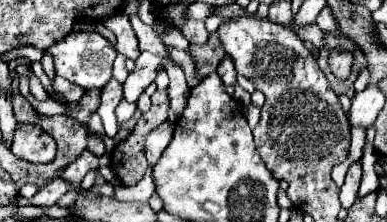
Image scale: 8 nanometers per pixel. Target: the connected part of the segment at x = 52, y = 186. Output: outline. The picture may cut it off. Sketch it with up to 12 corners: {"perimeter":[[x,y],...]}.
{"perimeter":[[59,176],[51,180],[27,204],[53,206],[67,188]]}

